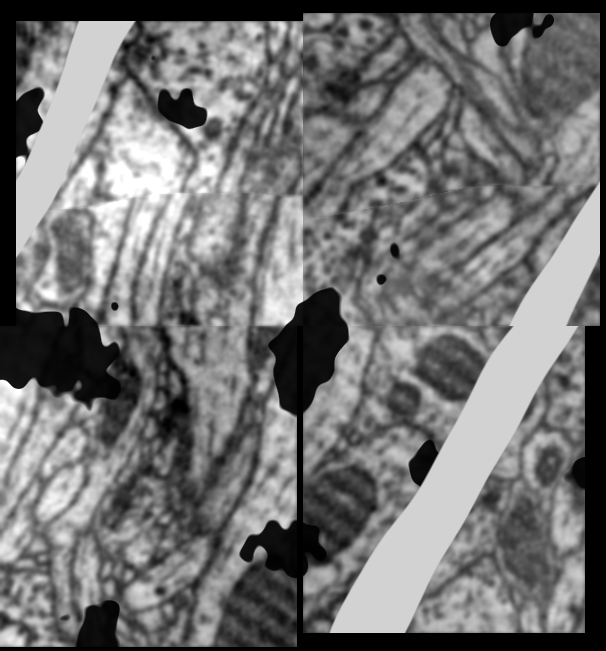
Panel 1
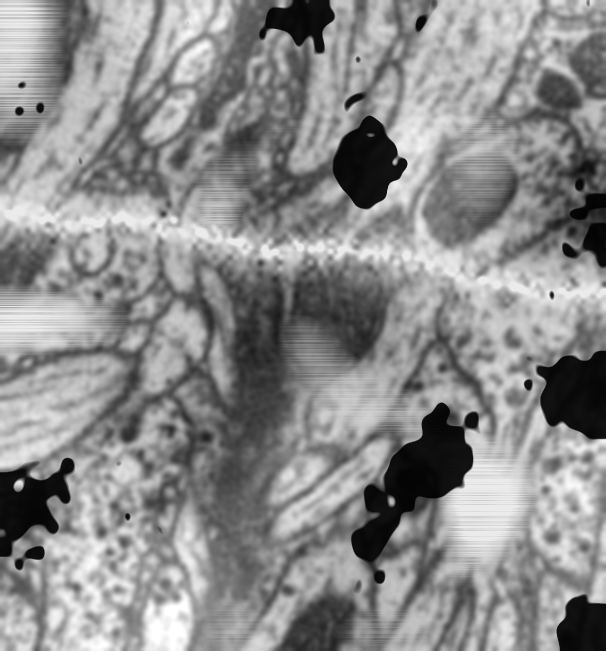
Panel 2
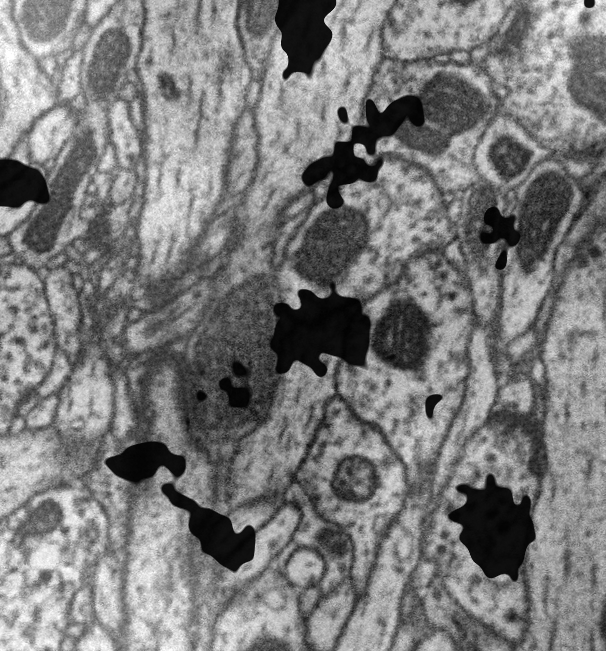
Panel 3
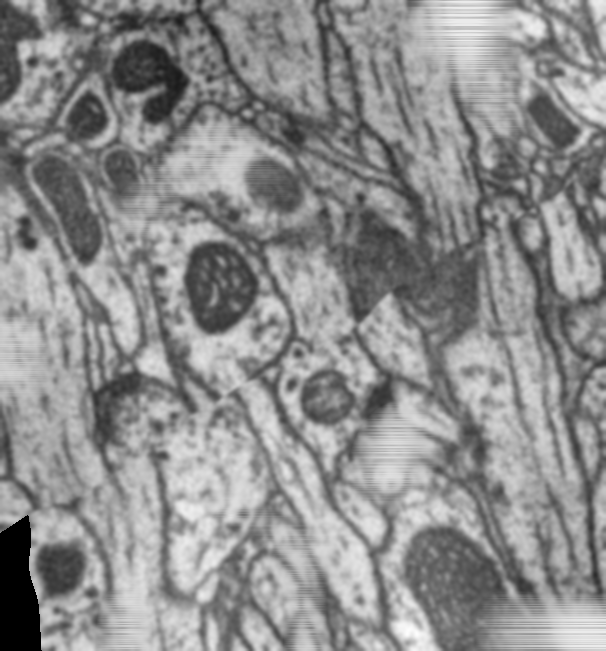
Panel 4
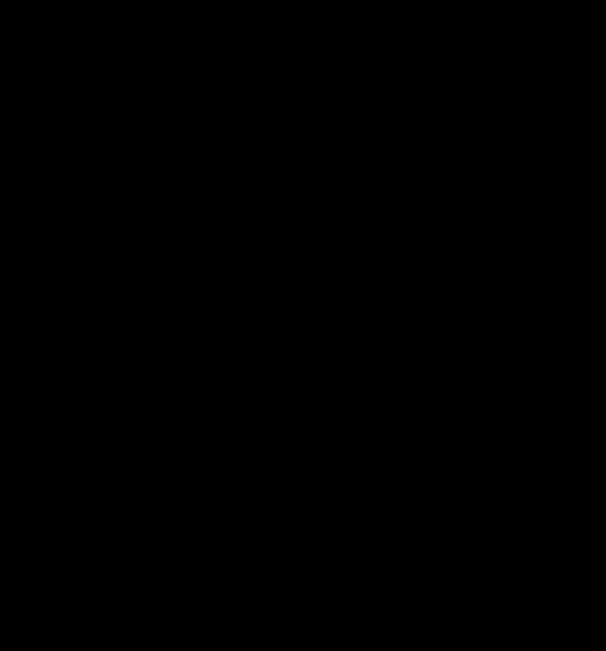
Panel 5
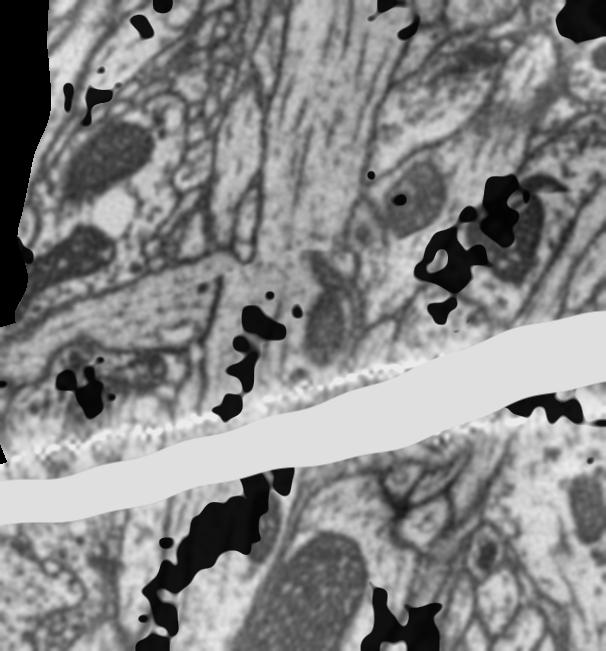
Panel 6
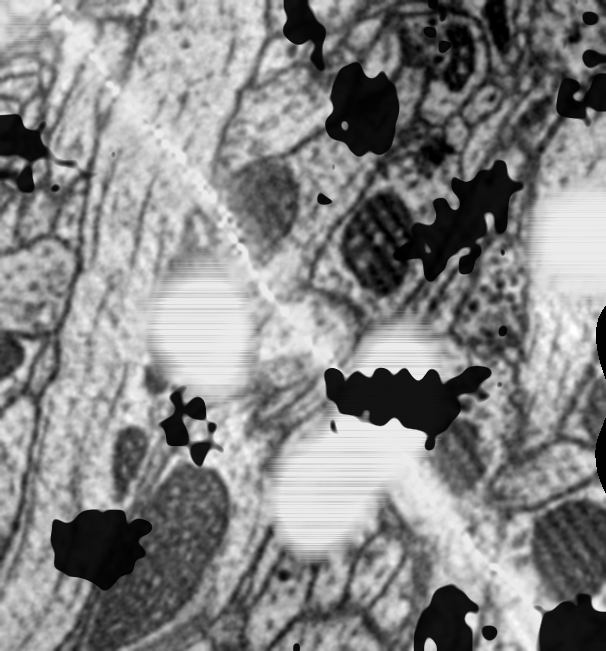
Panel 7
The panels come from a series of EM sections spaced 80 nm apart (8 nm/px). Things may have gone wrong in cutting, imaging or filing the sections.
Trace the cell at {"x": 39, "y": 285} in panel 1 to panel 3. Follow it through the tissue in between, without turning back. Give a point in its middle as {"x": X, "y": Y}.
{"x": 315, "y": 532}

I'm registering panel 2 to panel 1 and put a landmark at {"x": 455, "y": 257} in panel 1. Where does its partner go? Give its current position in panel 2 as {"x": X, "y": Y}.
{"x": 249, "y": 522}

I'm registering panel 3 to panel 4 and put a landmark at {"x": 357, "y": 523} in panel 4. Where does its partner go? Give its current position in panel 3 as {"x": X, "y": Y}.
{"x": 343, "y": 609}

